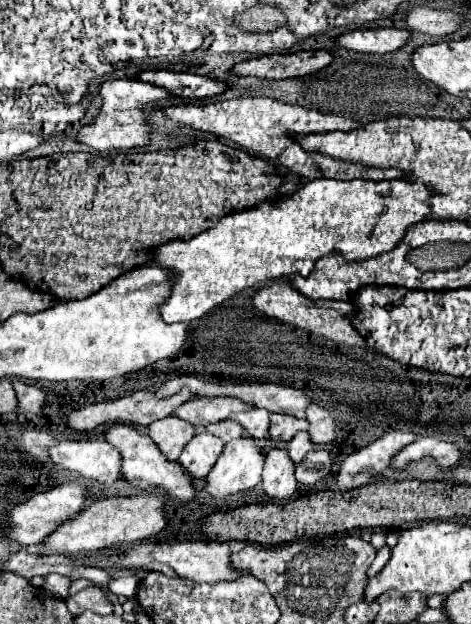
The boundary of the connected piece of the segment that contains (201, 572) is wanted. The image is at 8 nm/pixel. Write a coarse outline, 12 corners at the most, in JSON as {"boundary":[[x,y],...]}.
{"boundary":[[218,542],[130,546],[118,568],[164,562],[194,582],[236,580]]}

